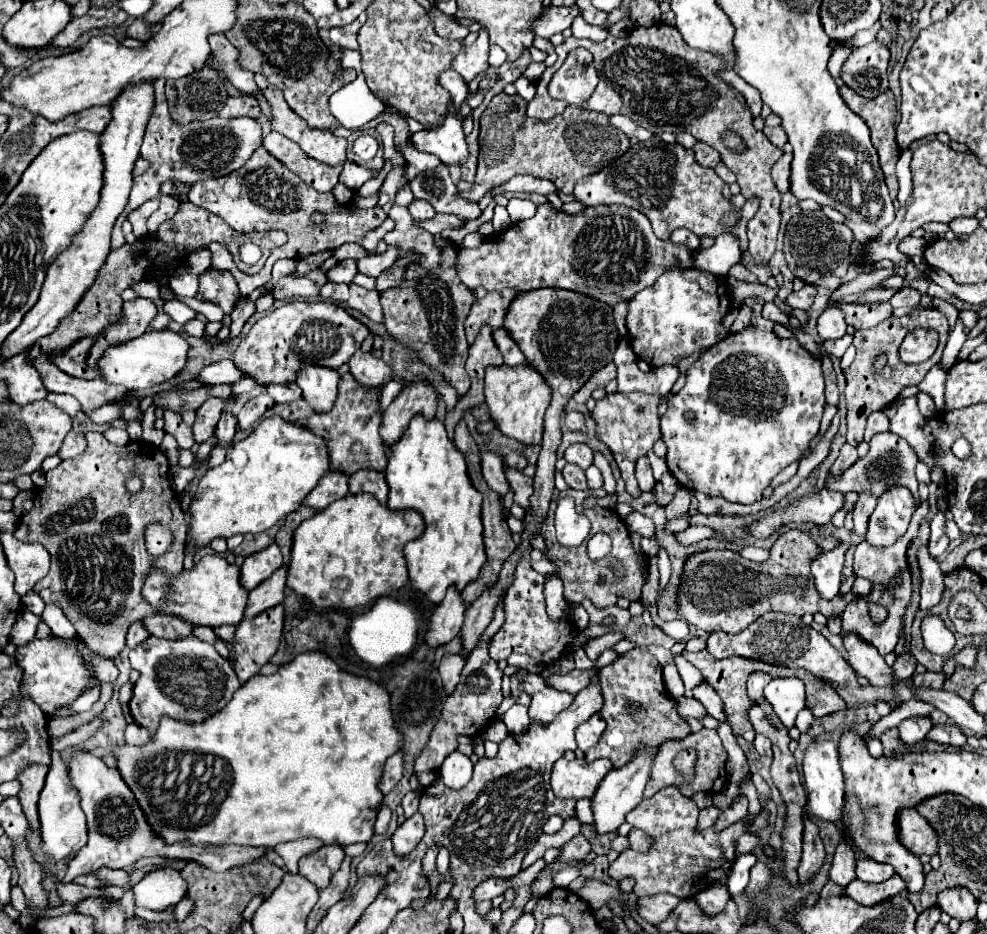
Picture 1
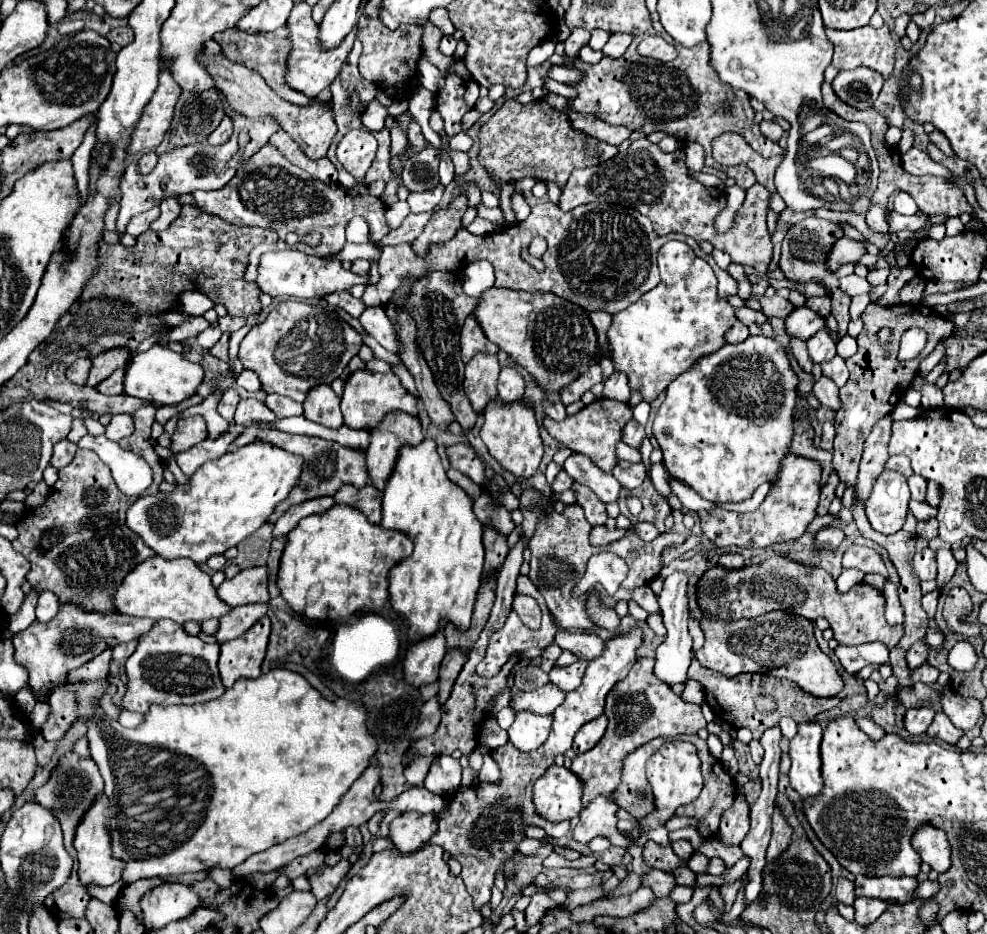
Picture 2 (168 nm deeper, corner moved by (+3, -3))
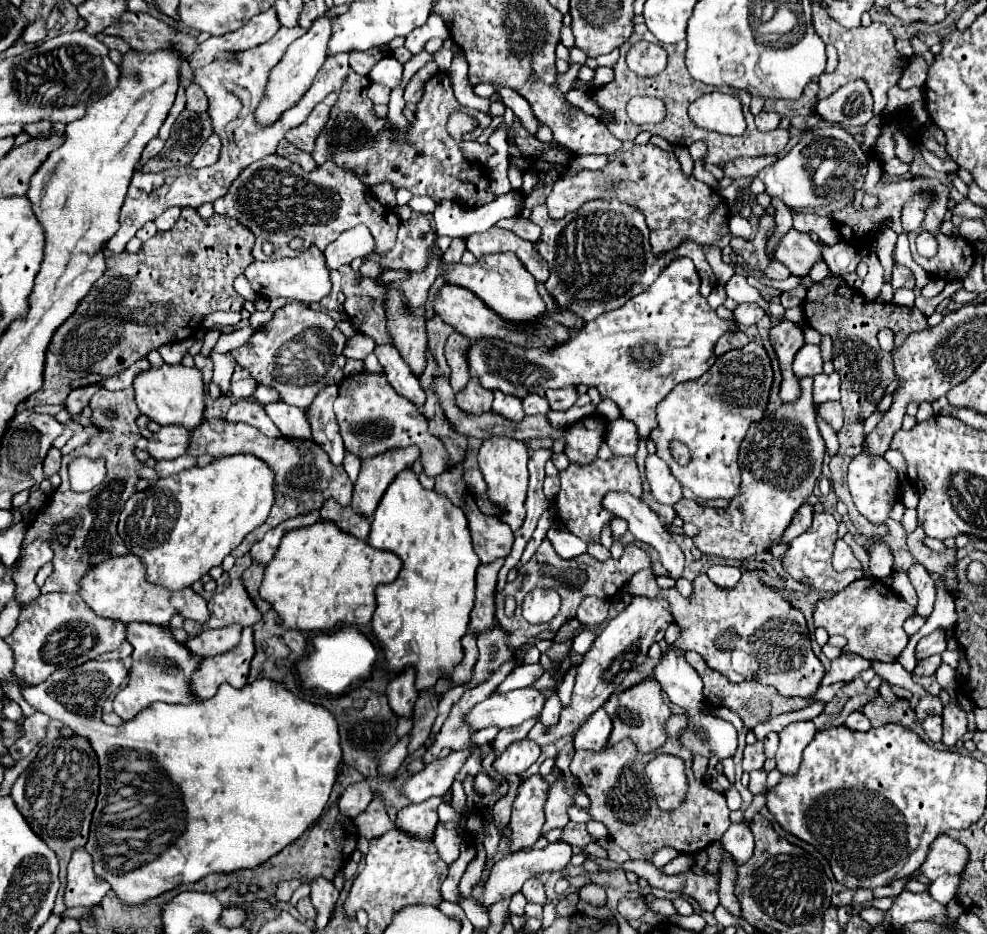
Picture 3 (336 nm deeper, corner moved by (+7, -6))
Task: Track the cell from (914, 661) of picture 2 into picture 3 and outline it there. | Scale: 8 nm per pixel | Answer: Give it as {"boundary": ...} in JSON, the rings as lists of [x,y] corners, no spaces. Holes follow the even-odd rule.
{"boundary":[[[934,630],[932,634],[924,636],[918,646],[916,646],[916,658],[922,660],[922,658],[928,658],[932,654],[940,654],[946,650],[946,634],[944,630]]]}

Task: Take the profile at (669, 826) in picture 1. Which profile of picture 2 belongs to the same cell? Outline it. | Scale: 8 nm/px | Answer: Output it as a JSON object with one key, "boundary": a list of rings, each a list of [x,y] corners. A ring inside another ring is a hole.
{"boundary":[[[670,741],[664,743],[650,759],[648,759],[648,781],[654,791],[654,811],[648,817],[636,819],[640,825],[640,833],[646,833],[654,827],[662,827],[668,819],[674,817],[676,809],[695,800],[702,790],[701,761],[696,755],[696,747],[686,741]]]}

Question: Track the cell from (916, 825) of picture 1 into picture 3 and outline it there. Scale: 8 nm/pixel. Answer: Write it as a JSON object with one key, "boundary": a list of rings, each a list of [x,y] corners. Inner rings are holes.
{"boundary":[[[944,834],[932,844],[928,858],[920,870],[926,878],[936,880],[938,876],[944,876],[944,874],[964,872],[966,864],[968,864],[968,848],[964,848],[960,842]]]}

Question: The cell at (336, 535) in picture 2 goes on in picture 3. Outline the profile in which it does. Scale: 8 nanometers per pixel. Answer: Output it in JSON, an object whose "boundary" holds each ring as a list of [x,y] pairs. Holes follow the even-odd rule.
{"boundary":[[[316,522],[284,534],[276,556],[266,566],[260,598],[272,604],[280,622],[290,630],[328,630],[336,624],[364,626],[376,608],[376,586],[394,582],[400,568],[402,562],[396,554],[376,550],[336,530],[332,522]]]}

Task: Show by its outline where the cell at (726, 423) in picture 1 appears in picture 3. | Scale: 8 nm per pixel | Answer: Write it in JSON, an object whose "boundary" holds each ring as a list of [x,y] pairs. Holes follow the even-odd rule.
{"boundary":[[[750,342],[740,350],[730,350],[728,354],[720,356],[700,380],[692,380],[692,382],[684,382],[684,384],[676,386],[668,394],[668,398],[664,398],[664,402],[660,402],[660,406],[658,406],[658,428],[650,434],[650,438],[656,442],[656,448],[658,448],[656,454],[670,466],[676,480],[682,486],[690,488],[698,498],[704,498],[704,500],[726,498],[726,500],[730,500],[730,498],[736,496],[736,490],[740,490],[740,468],[736,466],[736,450],[738,450],[740,442],[744,440],[748,426],[756,418],[764,418],[770,384],[772,384],[770,358],[768,358],[762,344]],[[674,438],[682,440],[692,452],[692,460],[686,466],[676,464],[670,450],[668,450],[668,444]]]}

